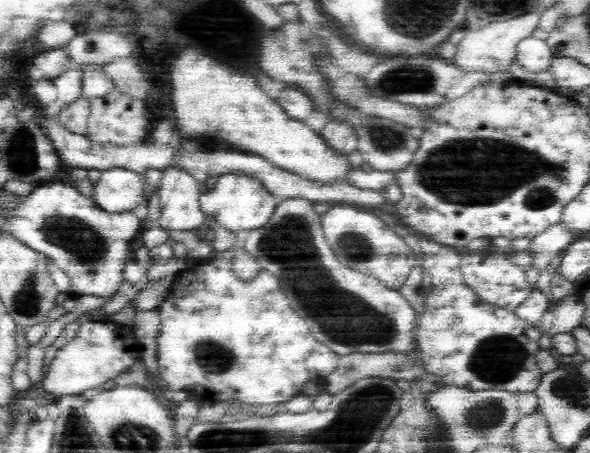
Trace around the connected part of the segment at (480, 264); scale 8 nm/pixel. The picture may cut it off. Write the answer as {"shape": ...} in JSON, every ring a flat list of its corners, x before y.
{"shape":[[512,251,510,253,466,253,461,256,461,273,463,282,468,285,478,297,478,300,494,305,495,307,505,308,507,311,515,312,518,305,522,305,535,291,535,285,526,280,527,268,519,267,512,263]]}

